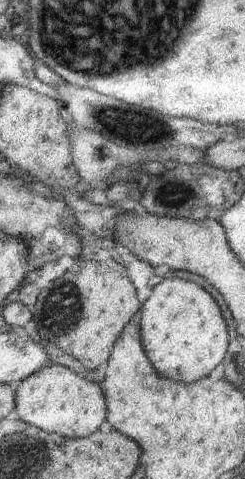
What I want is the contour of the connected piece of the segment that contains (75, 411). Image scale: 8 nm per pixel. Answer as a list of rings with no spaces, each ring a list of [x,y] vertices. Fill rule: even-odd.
[[[49,364],[41,372],[16,385],[20,418],[65,438],[87,438],[101,430],[109,416],[109,403],[102,384],[81,376],[64,365]]]

